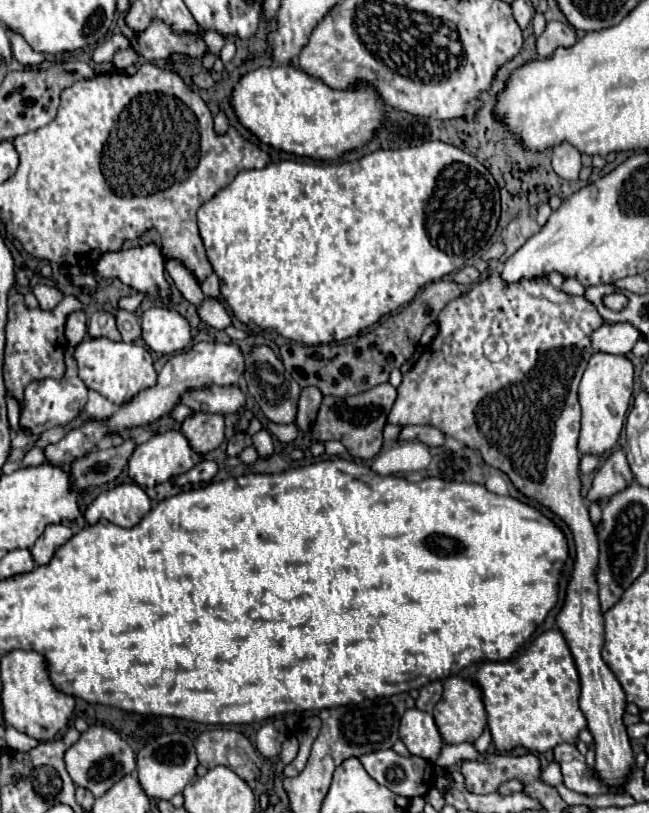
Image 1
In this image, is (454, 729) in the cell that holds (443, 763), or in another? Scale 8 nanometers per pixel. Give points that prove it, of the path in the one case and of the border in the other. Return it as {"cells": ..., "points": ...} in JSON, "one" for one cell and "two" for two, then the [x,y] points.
{"cells":"two","points":[[444,743],[450,745],[457,745],[463,742],[468,742],[473,744]]}

